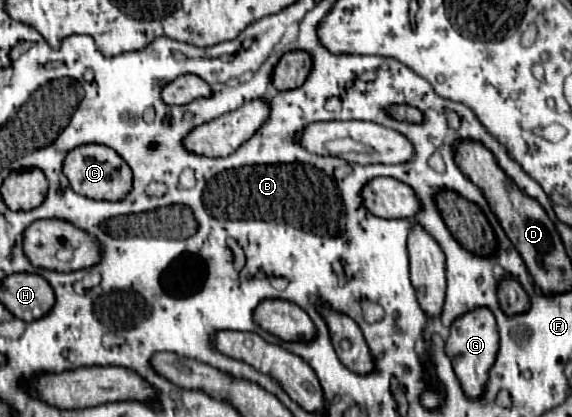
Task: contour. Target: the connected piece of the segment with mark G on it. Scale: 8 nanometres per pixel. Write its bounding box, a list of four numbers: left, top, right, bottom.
[446,307,498,397]

